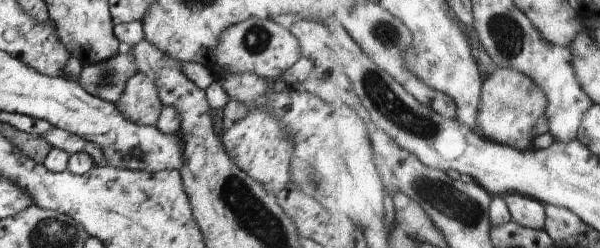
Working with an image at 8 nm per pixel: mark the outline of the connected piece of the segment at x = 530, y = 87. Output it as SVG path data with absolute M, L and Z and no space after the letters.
M512 68L499 70L485 82L485 92L479 115L479 129L489 140L510 144L521 150L534 149L534 128L547 115L548 94L529 75Z

